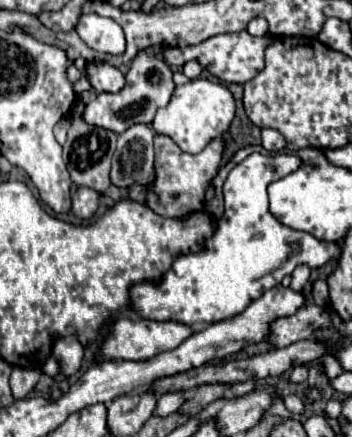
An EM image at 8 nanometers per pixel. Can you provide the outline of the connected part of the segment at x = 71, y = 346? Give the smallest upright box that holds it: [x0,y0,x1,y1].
[52,336,84,380]

